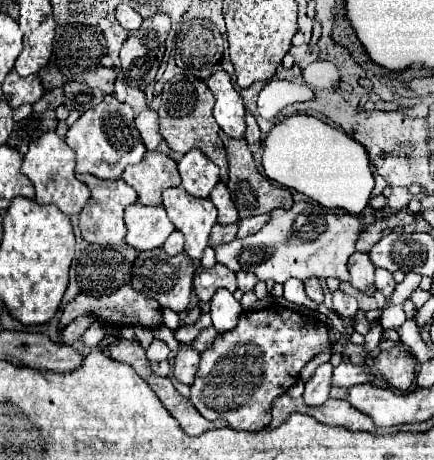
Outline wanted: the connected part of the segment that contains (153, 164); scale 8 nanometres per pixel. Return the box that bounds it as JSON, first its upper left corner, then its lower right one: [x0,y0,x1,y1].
[123,151,181,205]

